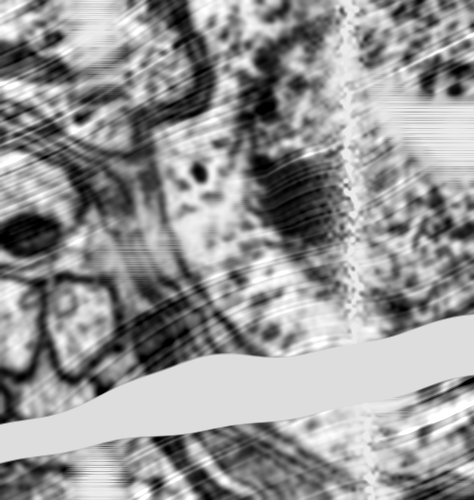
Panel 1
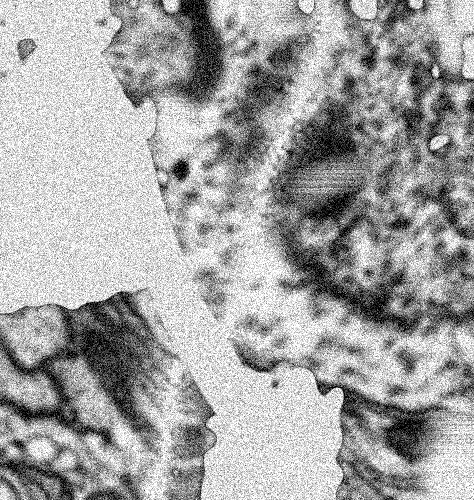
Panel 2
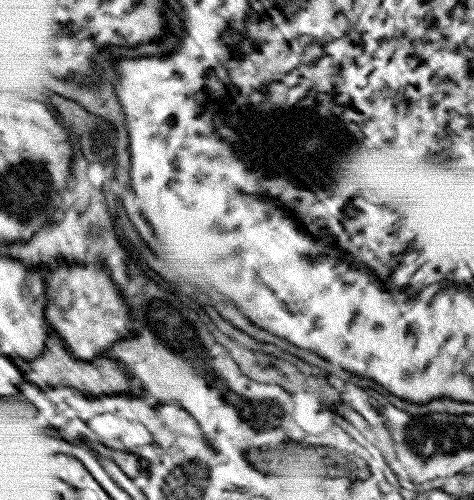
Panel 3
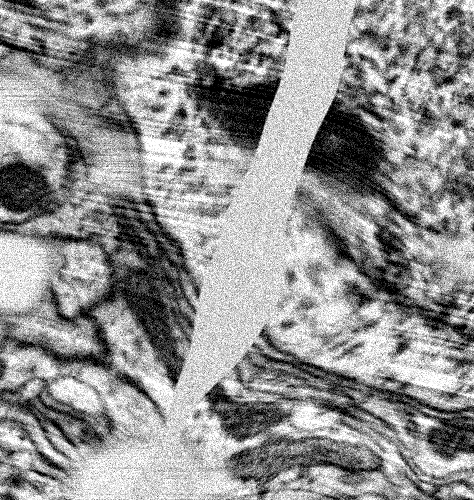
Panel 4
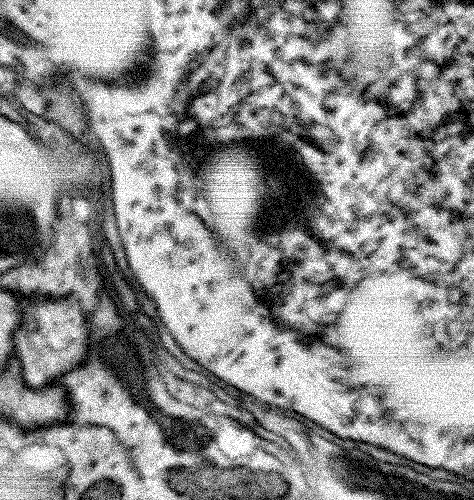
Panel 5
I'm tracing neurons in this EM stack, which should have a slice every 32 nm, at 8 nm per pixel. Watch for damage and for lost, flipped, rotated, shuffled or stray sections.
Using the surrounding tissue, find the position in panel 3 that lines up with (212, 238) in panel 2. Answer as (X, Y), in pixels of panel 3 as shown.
(208, 188)

